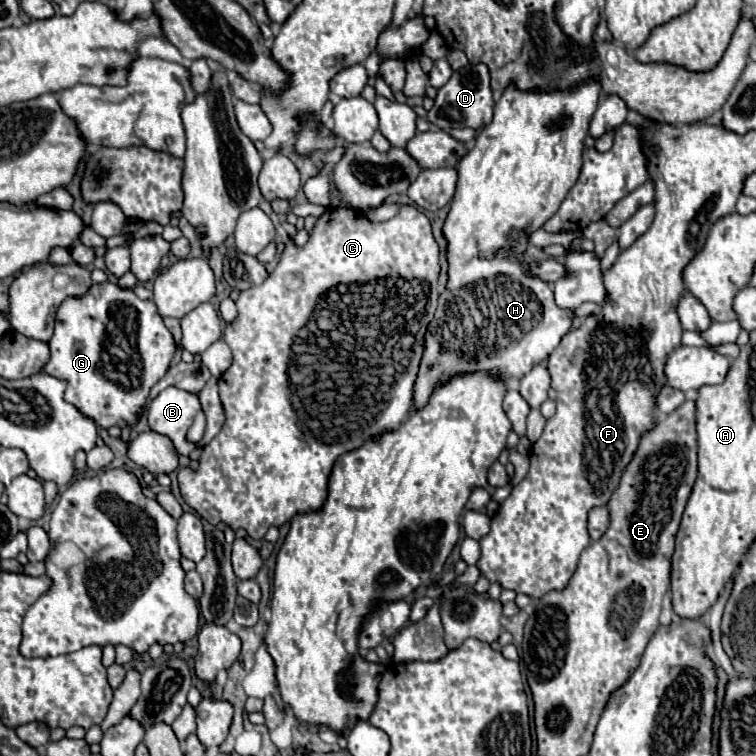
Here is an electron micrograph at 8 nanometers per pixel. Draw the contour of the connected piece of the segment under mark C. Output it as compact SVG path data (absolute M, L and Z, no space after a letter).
M401 205L399 213L393 219L377 225L367 221L361 211L329 207L317 219L313 233L303 249L297 249L291 241L283 251L279 265L275 267L275 271L271 271L269 279L265 279L261 285L253 285L251 289L239 293L239 299L235 301L239 315L233 323L227 323L223 331L223 339L233 351L233 363L219 379L219 397L227 421L219 435L203 447L199 469L179 469L181 497L191 509L195 509L211 525L225 523L233 531L245 529L251 539L263 539L269 527L281 527L287 521L291 521L293 515L297 515L297 511L313 511L313 507L321 507L321 503L325 503L325 483L329 483L329 471L333 471L337 455L345 455L345 451L361 447L365 439L373 439L373 435L381 435L381 431L393 431L393 427L401 427L413 403L413 383L423 353L423 335L437 307L437 253L439 247L431 235L429 219L411 205Z

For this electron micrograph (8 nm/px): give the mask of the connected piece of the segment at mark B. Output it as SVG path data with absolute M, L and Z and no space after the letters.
M167 387L147 405L149 427L159 435L169 437L179 455L189 455L195 449L195 443L185 439L199 409L197 395L177 387Z

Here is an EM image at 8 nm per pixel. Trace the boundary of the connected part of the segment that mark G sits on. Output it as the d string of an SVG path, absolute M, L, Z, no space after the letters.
M105 281L93 285L81 299L69 297L55 315L53 337L49 339L49 361L41 369L45 375L65 379L65 399L75 405L85 417L93 419L99 427L107 425L137 425L143 407L149 401L151 387L167 373L177 345L163 319L157 315L153 301L139 299L131 289L123 289L117 283Z

